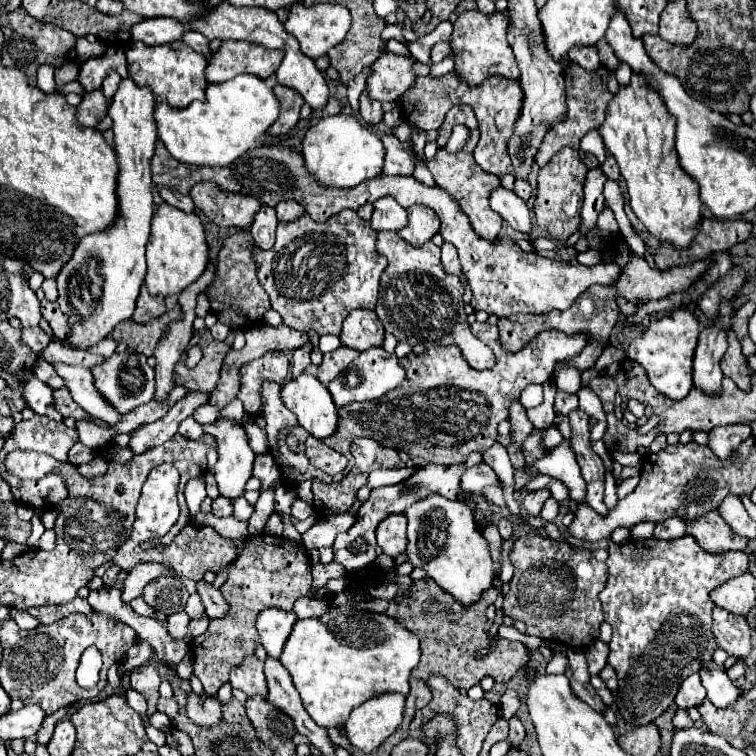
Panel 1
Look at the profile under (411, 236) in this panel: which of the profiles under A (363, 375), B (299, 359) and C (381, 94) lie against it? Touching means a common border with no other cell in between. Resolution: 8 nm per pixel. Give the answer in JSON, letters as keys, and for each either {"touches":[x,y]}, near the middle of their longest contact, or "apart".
{"A":"apart","B":"apart","C":"apart"}

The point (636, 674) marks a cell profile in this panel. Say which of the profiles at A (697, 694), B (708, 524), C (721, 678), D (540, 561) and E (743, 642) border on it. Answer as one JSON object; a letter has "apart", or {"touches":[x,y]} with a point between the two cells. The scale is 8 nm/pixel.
{"A":{"touches":[682,681]},"B":{"touches":[709,551]},"C":{"touches":[703,667]},"D":{"touches":[600,591]},"E":{"touches":[711,629]}}

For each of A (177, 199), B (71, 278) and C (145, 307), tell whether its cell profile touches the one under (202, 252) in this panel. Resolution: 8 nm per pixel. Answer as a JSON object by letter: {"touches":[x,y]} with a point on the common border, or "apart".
{"A":{"touches":[178,208]},"B":{"touches":[146,244]},"C":{"touches":[150,294]}}

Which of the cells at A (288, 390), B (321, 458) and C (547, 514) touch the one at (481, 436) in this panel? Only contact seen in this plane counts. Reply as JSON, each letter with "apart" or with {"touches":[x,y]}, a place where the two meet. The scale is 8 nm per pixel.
{"A":{"touches":[335,427]},"B":{"touches":[334,450]},"C":"apart"}

